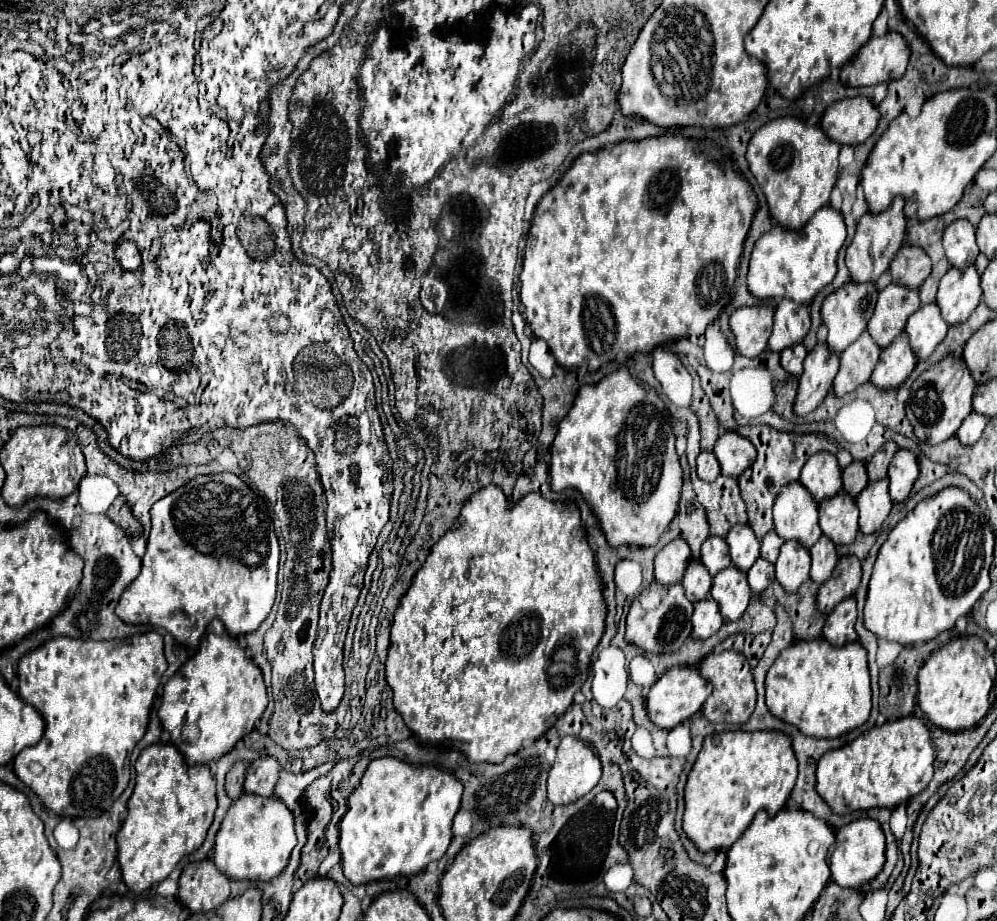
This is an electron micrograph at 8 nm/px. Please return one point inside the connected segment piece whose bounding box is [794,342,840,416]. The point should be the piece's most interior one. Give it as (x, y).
(820, 367)

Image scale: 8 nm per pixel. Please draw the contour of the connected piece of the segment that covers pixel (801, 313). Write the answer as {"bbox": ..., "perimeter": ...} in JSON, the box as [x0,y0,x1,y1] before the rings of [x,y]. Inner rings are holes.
{"bbox":[768,298,810,352],"perimeter":[[[788,298],[780,300],[774,312],[774,332],[768,340],[772,352],[782,352],[794,344],[800,344],[810,330],[810,314],[804,304],[794,304]]]}

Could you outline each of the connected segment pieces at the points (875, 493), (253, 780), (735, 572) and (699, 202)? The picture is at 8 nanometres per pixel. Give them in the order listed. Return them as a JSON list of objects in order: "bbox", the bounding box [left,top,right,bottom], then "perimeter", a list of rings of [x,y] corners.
[{"bbox":[856,480,892,534],"perimeter":[[[888,480],[870,482],[866,490],[856,498],[856,504],[860,508],[860,532],[862,534],[874,534],[884,520],[890,514],[892,500],[888,496]]]},{"bbox":[244,756,280,796],"perimeter":[[[264,756],[254,760],[246,772],[244,792],[258,796],[272,796],[278,780],[278,772],[280,772],[280,764],[276,762],[276,758]]]},{"bbox":[710,566,752,620],"perimeter":[[[730,566],[714,576],[710,594],[718,602],[724,620],[738,620],[744,614],[752,592],[746,574],[740,572],[736,566]]]},{"bbox":[520,134,754,370],"perimeter":[[[666,134],[640,142],[620,142],[610,150],[598,150],[592,154],[584,152],[560,178],[560,182],[542,196],[532,218],[532,228],[528,234],[520,272],[520,302],[524,306],[524,316],[532,334],[548,344],[552,356],[560,366],[574,368],[590,362],[592,370],[616,360],[618,356],[634,356],[638,352],[650,354],[656,346],[664,346],[668,340],[678,340],[692,334],[702,336],[708,324],[718,318],[718,314],[732,298],[736,268],[742,256],[752,216],[754,194],[750,190],[750,184],[732,168],[732,162],[722,156],[722,152],[708,140],[684,140],[682,134]]]}]

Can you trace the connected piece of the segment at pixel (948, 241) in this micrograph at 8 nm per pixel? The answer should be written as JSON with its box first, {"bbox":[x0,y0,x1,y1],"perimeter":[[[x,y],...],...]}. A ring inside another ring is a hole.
{"bbox":[944,222,980,268],"perimeter":[[[952,222],[944,232],[944,248],[946,258],[950,266],[954,268],[966,268],[976,262],[976,256],[980,254],[974,238],[974,228],[970,222]]]}

